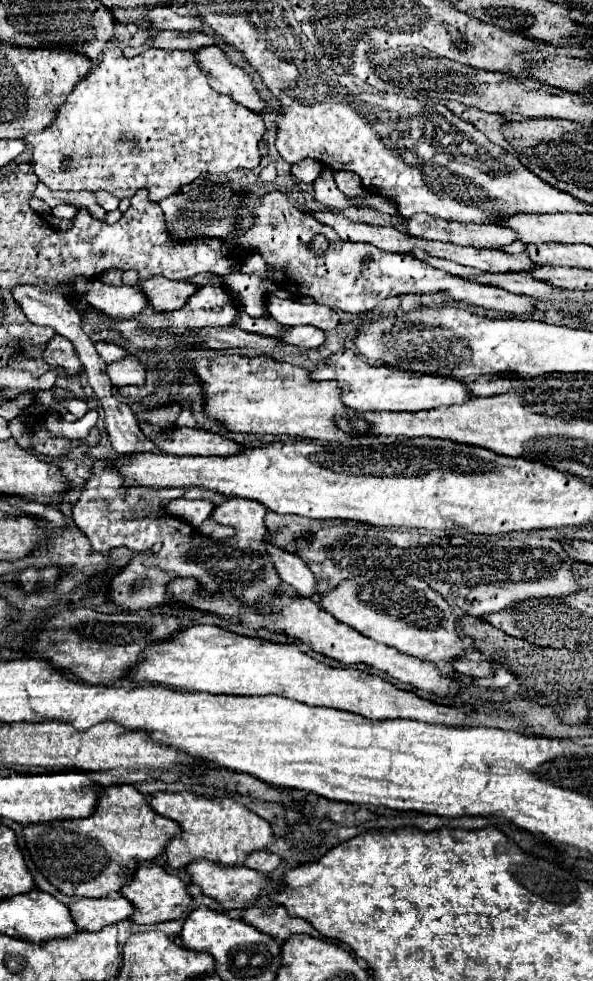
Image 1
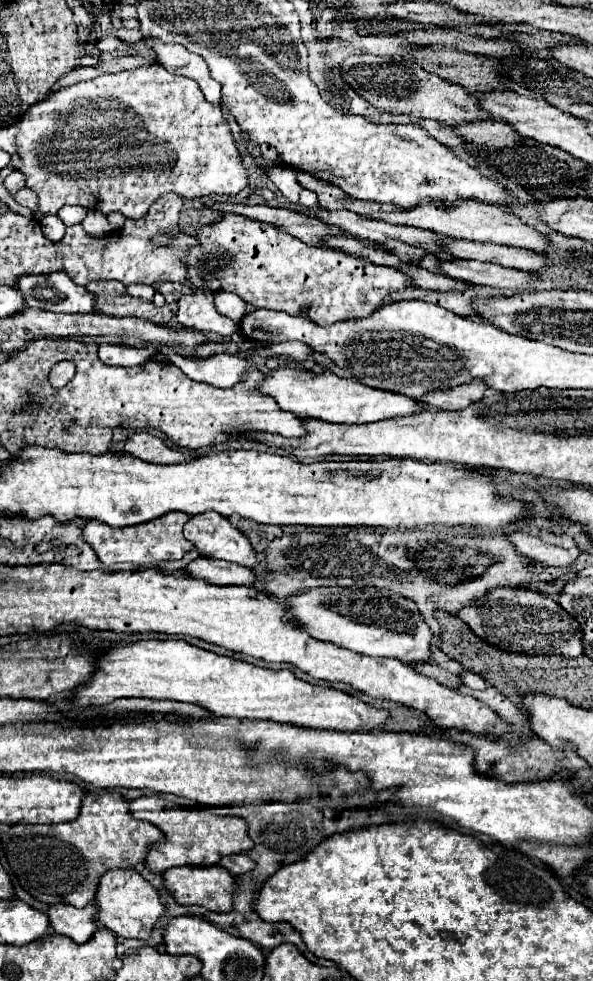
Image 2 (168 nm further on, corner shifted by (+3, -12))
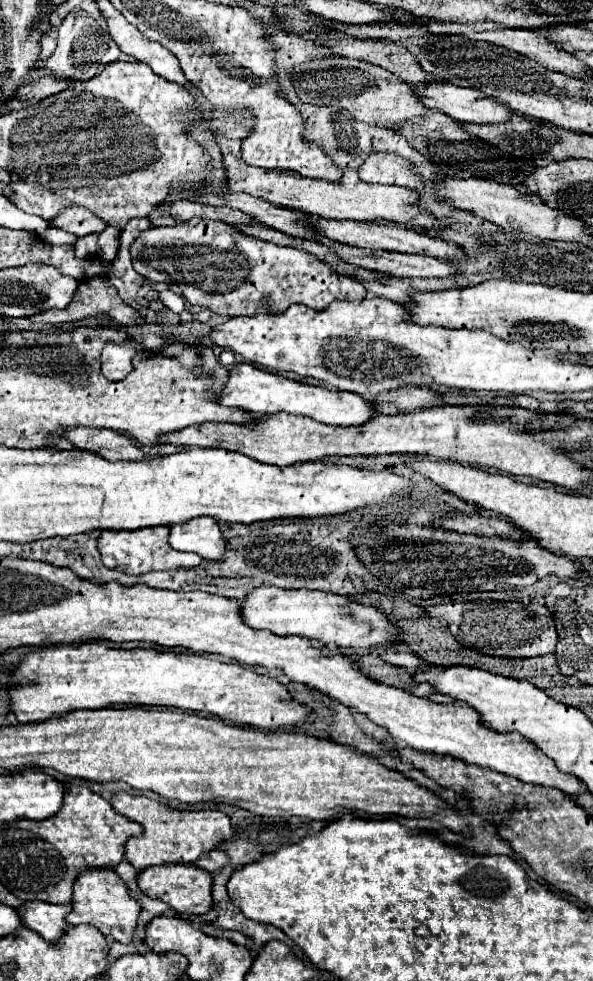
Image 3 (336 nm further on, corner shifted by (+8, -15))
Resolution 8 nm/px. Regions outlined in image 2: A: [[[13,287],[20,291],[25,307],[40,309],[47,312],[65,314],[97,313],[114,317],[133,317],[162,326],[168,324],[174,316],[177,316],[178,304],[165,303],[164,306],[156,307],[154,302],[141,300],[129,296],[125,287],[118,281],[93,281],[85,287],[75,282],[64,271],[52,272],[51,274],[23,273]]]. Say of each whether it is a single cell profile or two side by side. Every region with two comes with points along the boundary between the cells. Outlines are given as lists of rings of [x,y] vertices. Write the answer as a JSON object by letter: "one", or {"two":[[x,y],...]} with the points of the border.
{"A":{"two":[[85,287],[94,297],[94,311]]}}

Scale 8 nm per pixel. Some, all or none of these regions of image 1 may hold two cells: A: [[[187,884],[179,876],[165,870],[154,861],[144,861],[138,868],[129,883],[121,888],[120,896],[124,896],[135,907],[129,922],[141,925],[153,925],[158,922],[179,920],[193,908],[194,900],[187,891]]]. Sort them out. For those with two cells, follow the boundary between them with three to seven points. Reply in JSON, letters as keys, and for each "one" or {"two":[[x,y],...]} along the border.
{"A":"one"}

